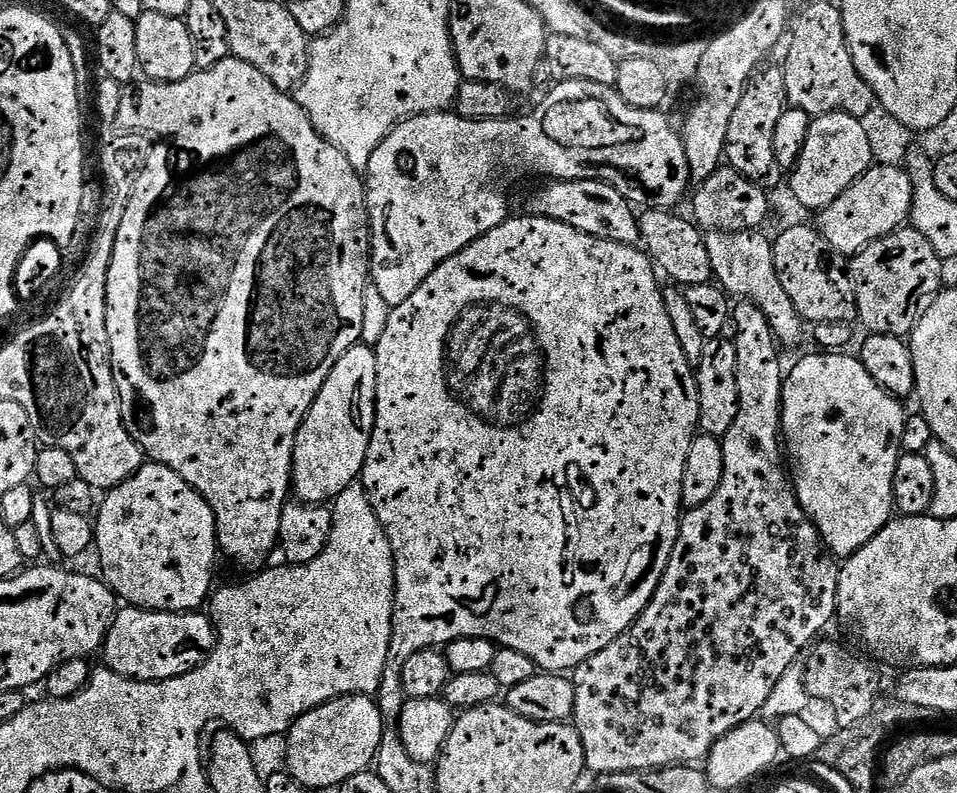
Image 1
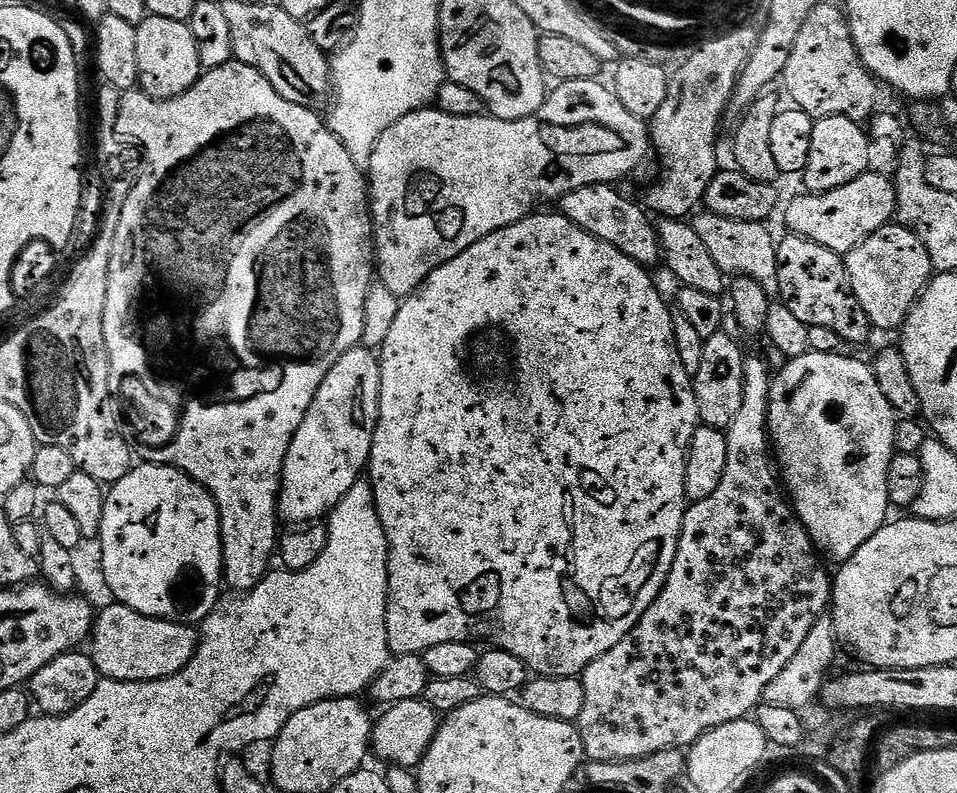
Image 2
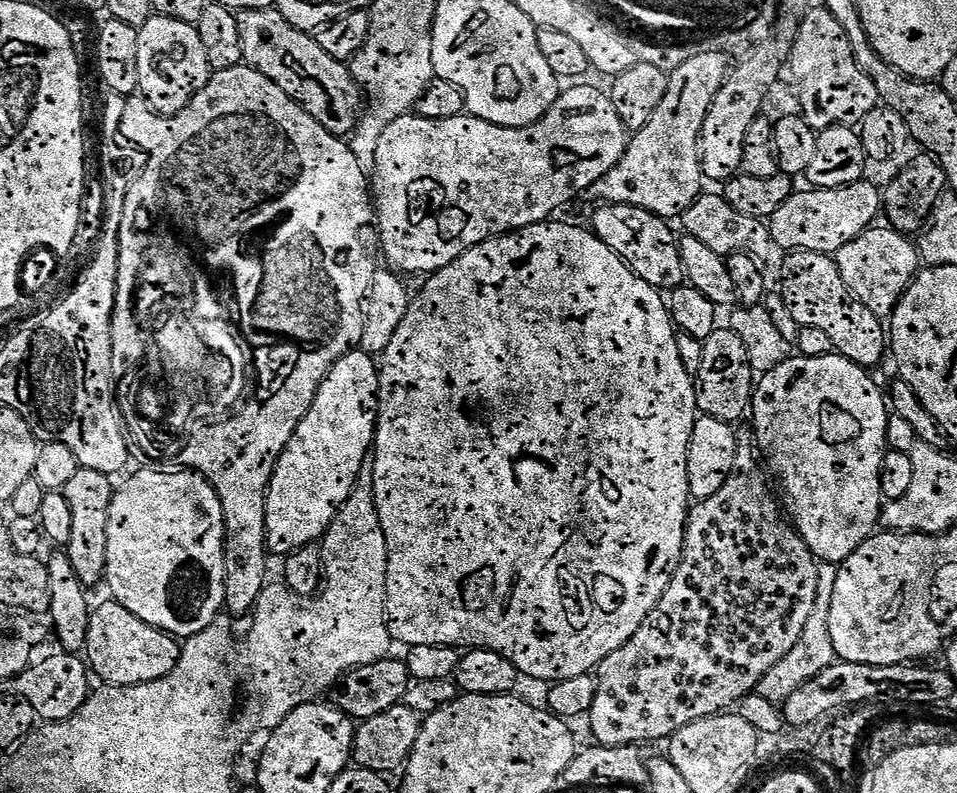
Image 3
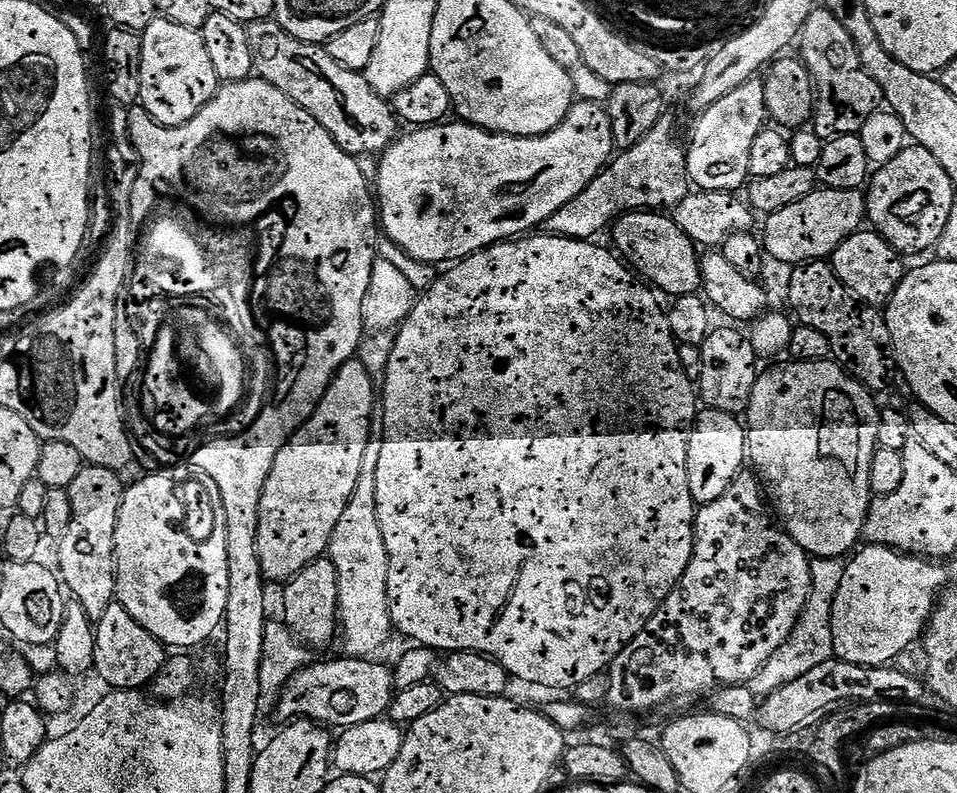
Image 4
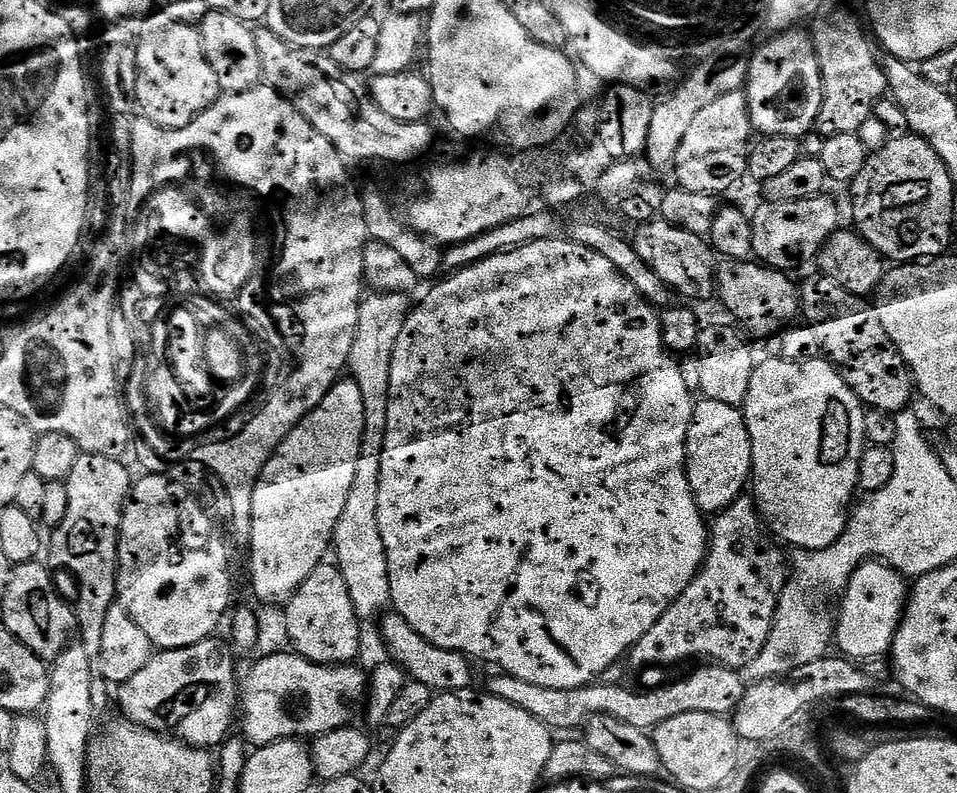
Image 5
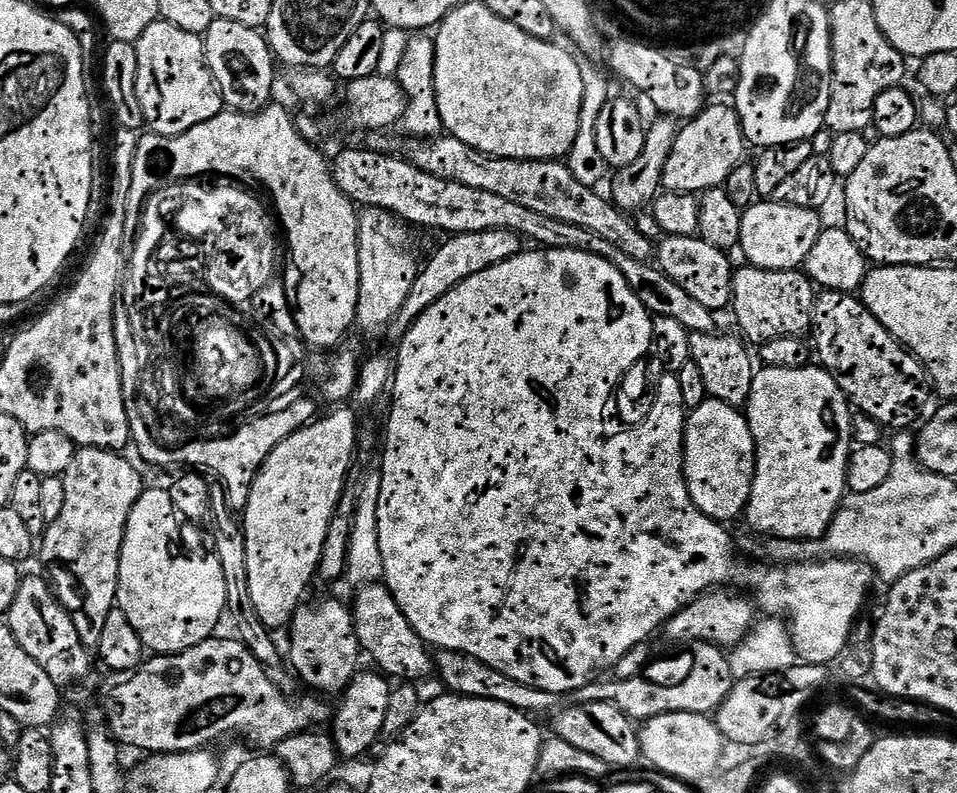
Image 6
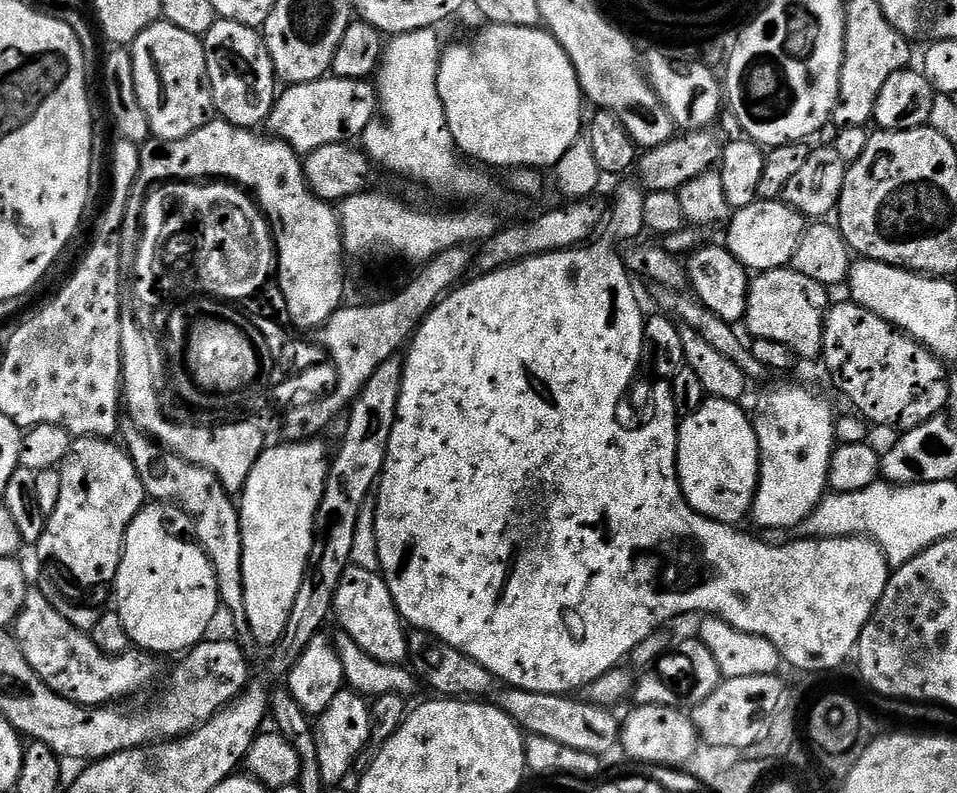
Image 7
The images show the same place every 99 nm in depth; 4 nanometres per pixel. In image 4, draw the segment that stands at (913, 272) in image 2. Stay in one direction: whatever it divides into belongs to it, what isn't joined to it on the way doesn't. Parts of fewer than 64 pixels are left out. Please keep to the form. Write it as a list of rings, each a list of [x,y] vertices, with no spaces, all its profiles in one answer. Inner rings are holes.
[[[873,230],[855,232],[838,250],[834,250],[830,263],[836,272],[836,277],[846,286],[851,296],[856,297],[859,303],[877,310],[883,309],[889,298],[894,294],[898,282],[902,282],[906,271],[905,261],[901,254],[892,248],[886,241]]]

